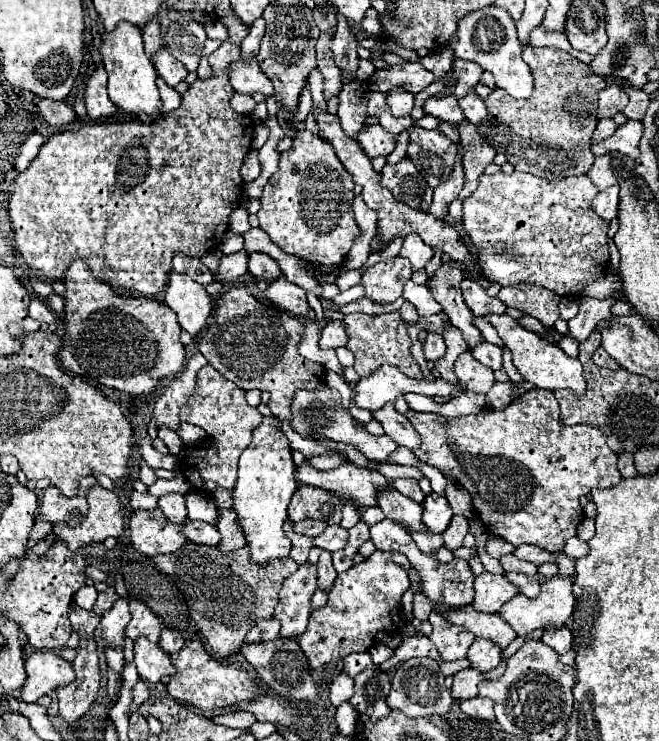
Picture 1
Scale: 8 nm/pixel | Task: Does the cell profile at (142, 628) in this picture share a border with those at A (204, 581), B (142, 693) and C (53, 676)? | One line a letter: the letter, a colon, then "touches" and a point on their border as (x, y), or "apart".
A: touches (150, 610)
B: apart
C: apart

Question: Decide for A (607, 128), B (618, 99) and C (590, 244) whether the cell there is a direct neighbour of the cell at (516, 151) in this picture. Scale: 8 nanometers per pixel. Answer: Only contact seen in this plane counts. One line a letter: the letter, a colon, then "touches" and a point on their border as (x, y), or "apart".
A: touches (592, 132)
B: touches (597, 99)
C: touches (549, 179)

